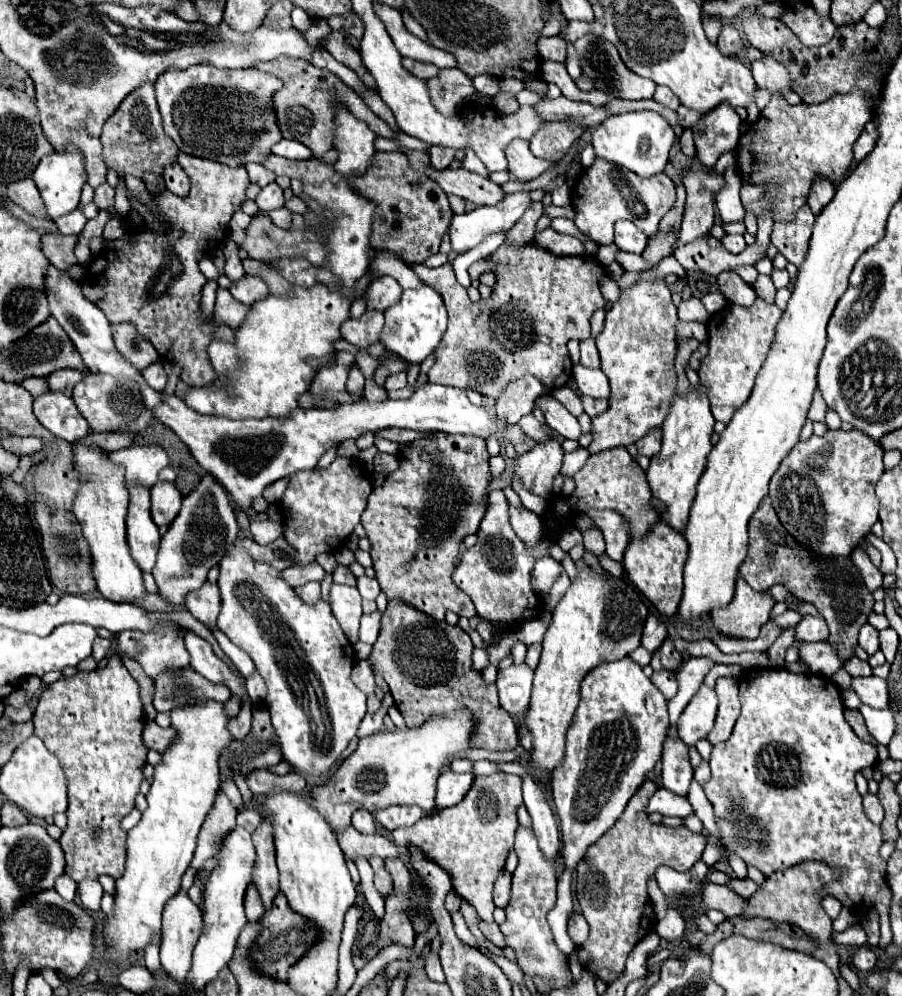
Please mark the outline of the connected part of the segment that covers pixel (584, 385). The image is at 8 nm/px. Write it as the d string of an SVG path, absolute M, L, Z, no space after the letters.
M576 365L574 379L576 379L580 391L588 397L608 397L608 393L610 393L608 379L600 369L588 369L588 367Z

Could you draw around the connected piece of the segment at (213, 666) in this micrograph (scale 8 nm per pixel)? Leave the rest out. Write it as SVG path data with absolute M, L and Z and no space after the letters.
M178 627L178 629L182 631L184 645L190 653L190 667L212 683L226 683L226 687L232 691L232 695L238 695L240 701L244 703L246 691L240 685L236 673L230 669L230 665L226 665L220 657L216 657L212 651L212 645L208 641L204 641L202 637L198 637L194 631L182 629L182 627Z

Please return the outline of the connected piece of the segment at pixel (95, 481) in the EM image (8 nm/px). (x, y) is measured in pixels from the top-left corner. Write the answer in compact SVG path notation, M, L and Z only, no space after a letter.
M82 443L74 445L74 463L80 471L80 493L74 501L74 515L90 547L92 575L98 591L104 599L114 603L132 603L146 597L148 591L142 581L142 571L134 565L126 543L126 513L130 495L122 485L122 467L110 465L110 461L106 461L106 453L90 449Z

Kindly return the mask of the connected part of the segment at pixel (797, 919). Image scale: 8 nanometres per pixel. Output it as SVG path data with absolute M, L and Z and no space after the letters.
M816 861L772 873L766 879L766 883L750 897L742 917L762 917L774 923L794 923L806 935L810 935L820 947L826 947L832 937L832 921L822 911L820 897L818 897L818 889L822 889L826 881L830 881L830 869L826 869L824 865L818 865Z

